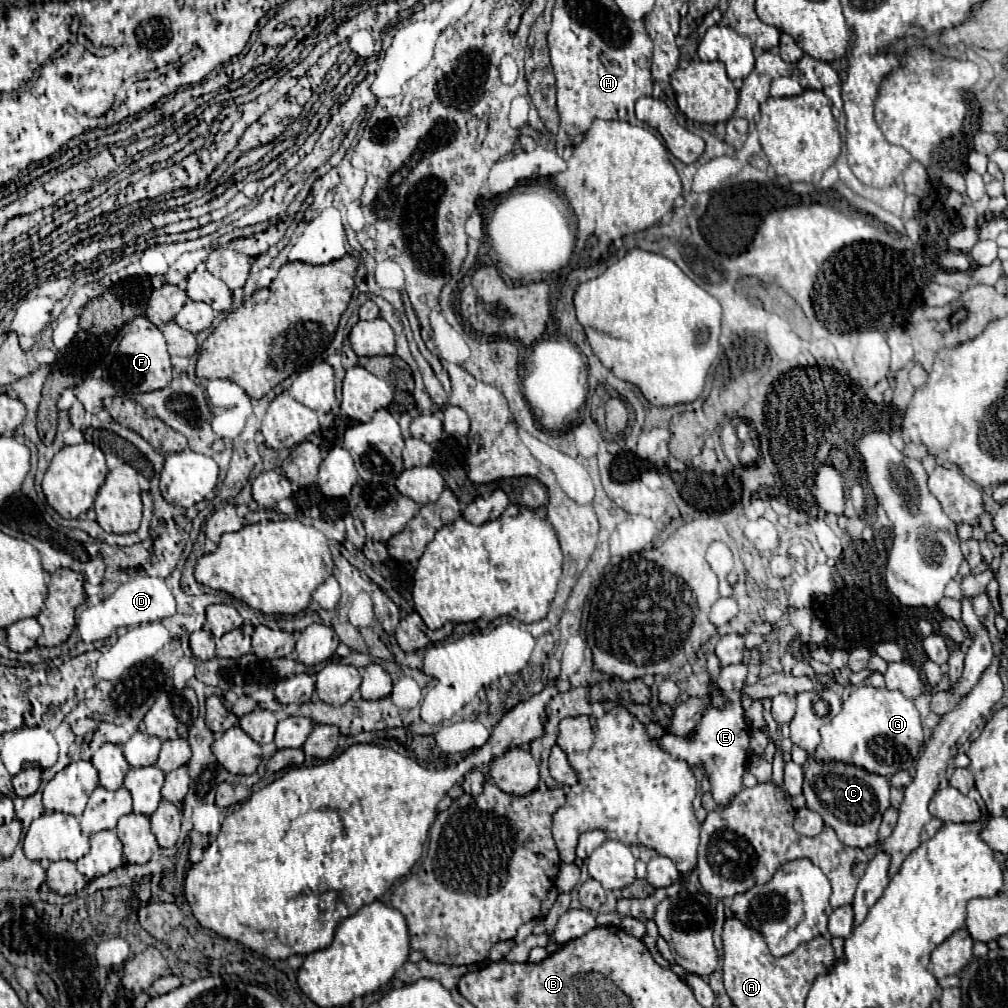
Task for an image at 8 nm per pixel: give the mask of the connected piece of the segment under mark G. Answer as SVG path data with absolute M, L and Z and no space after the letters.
M867 684L855 688L843 702L841 712L821 728L821 744L813 758L819 764L837 760L841 764L857 764L879 776L893 776L913 766L921 746L923 728L913 700L905 698L899 690L873 688Z

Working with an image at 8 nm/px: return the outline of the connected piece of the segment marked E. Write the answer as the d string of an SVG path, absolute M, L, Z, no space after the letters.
M735 664L735 666L725 666L721 668L721 674L717 678L717 686L719 692L723 696L725 706L717 708L717 706L707 706L701 714L701 720L697 722L691 738L685 736L661 736L655 738L655 742L665 748L665 752L669 752L673 758L685 760L689 764L691 770L695 768L703 768L705 776L711 782L711 794L717 806L725 808L725 804L731 804L733 796L737 796L737 792L743 790L743 776L749 768L749 756L751 756L751 748L749 748L749 726L745 724L745 712L741 706L741 698L737 696L737 692L741 692L743 688L743 680L747 676L747 666L745 664Z

